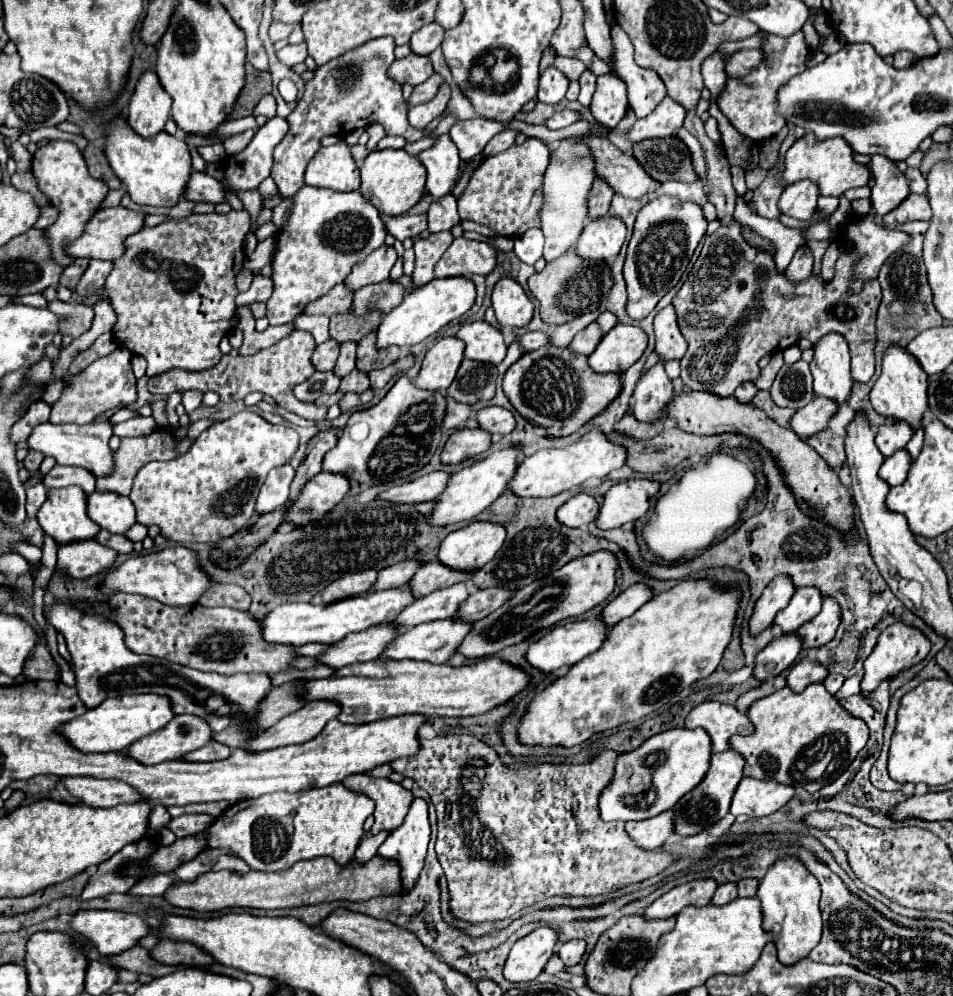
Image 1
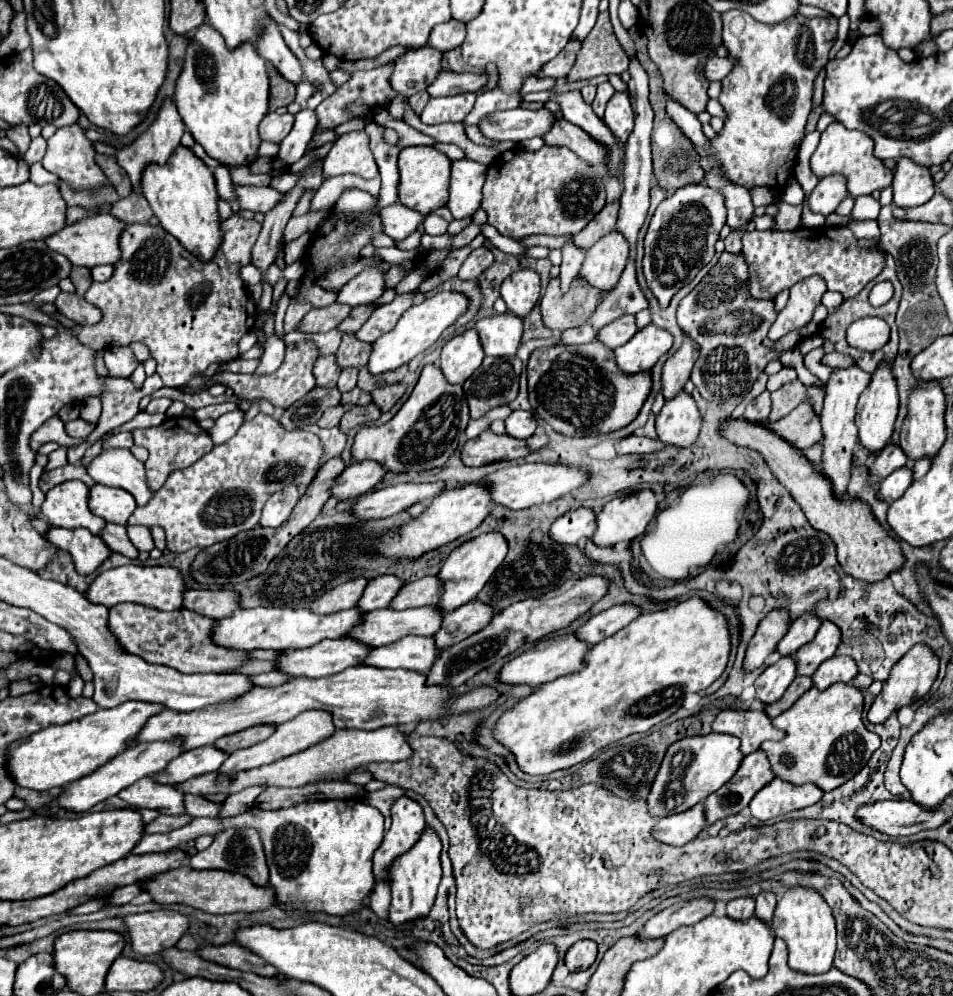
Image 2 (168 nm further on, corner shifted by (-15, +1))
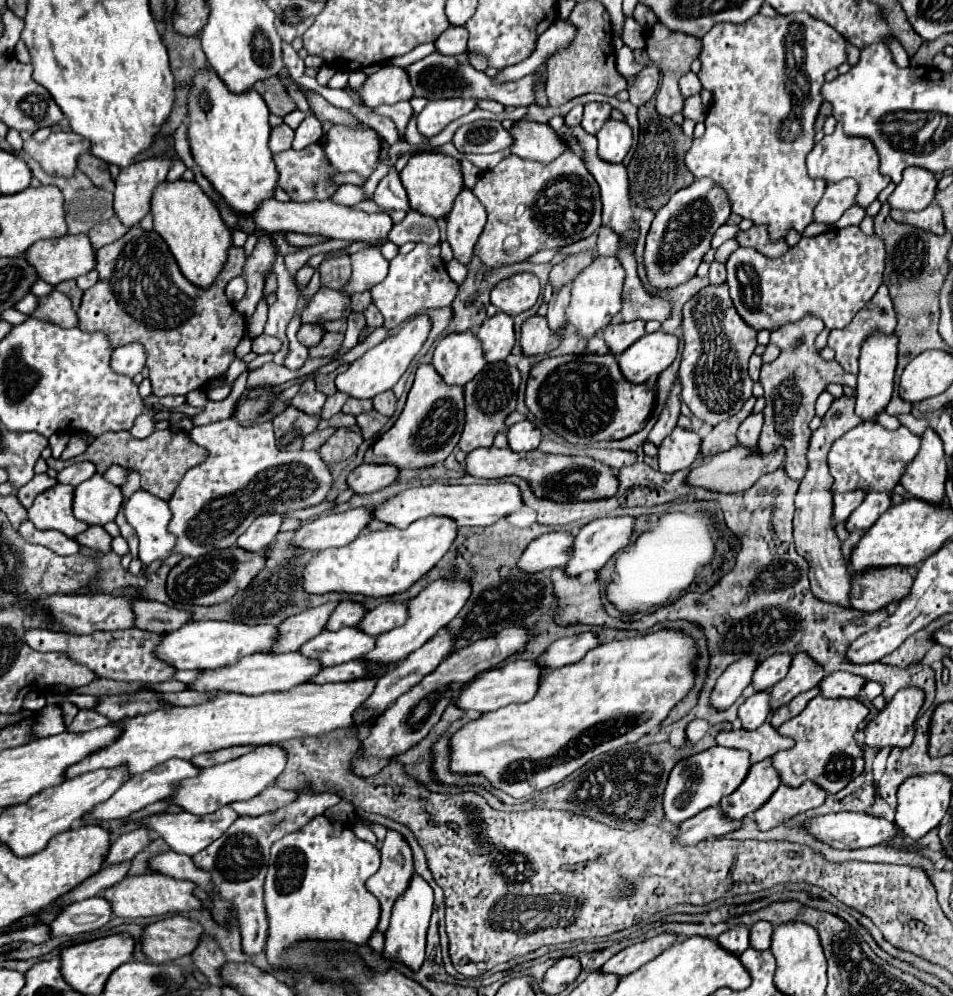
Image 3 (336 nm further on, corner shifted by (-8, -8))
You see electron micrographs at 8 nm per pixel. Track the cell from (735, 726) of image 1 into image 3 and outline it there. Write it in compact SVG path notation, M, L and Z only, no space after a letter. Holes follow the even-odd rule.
M763 723L753 731L729 731L717 735L717 745L731 747L731 749L745 749L751 753L751 761L759 763L767 757L773 757L781 749L789 749L795 745L793 739L783 737L771 723Z

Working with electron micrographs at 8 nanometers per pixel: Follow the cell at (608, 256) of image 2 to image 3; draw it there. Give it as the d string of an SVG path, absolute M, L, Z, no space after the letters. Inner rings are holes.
M597 257L587 269L583 269L571 287L571 303L567 307L567 321L583 339L591 339L597 331L607 327L611 319L621 311L621 287L625 271L617 257Z

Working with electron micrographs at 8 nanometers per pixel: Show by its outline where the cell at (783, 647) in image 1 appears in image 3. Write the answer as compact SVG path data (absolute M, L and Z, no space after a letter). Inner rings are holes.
M753 693L737 711L741 719L741 729L757 729L767 721L769 715L769 693Z

